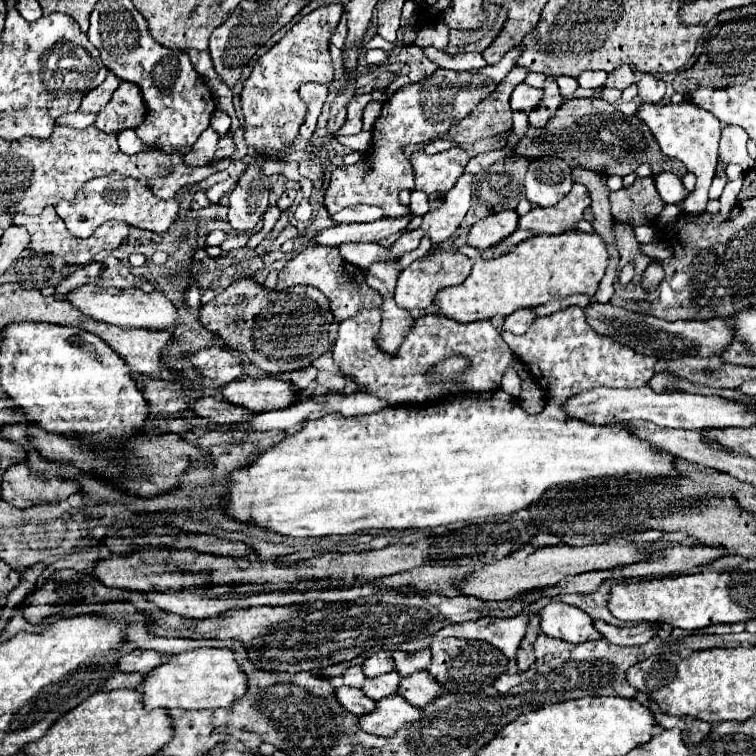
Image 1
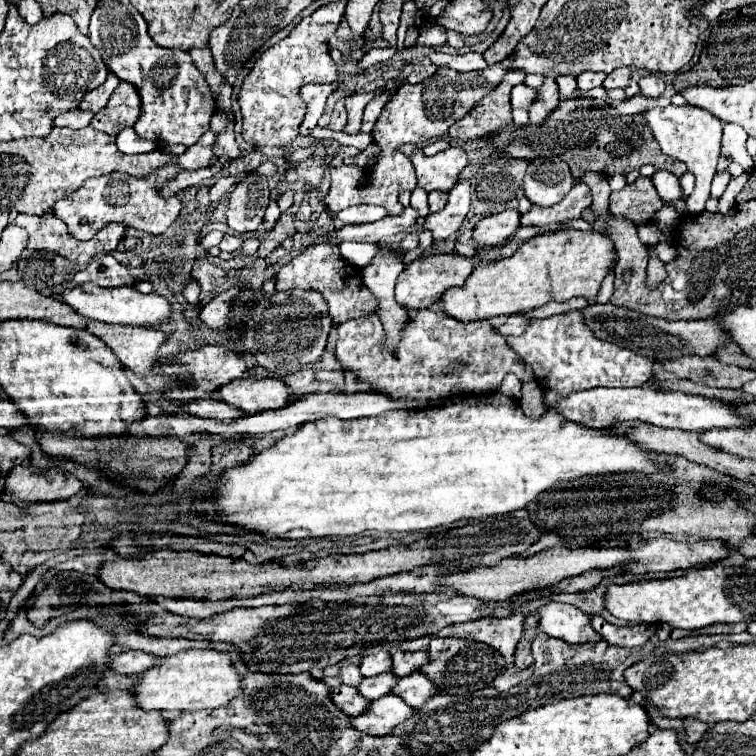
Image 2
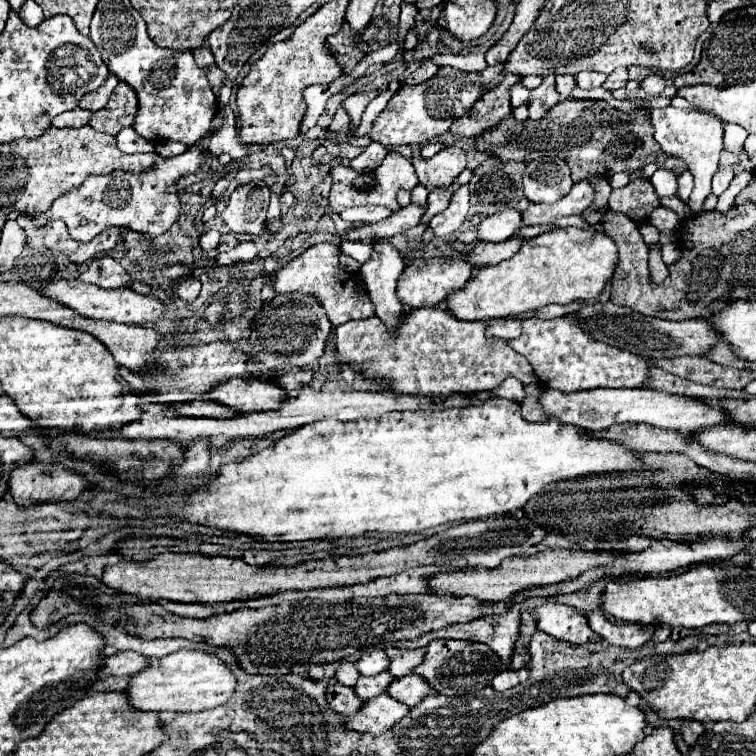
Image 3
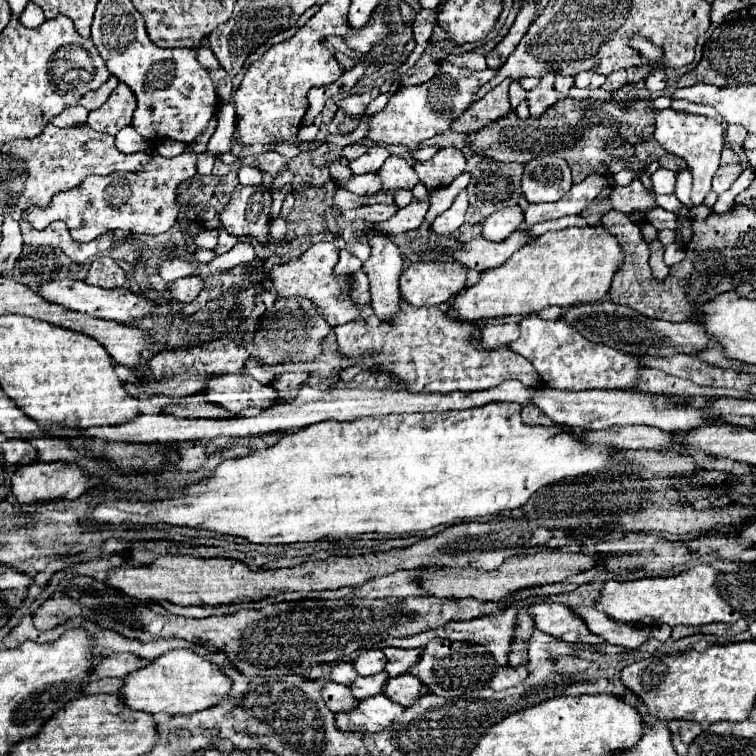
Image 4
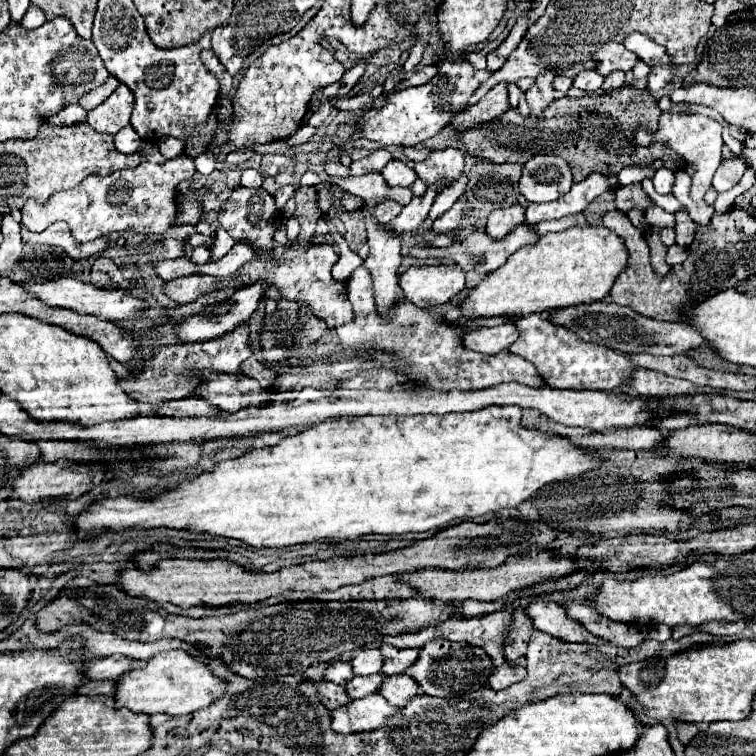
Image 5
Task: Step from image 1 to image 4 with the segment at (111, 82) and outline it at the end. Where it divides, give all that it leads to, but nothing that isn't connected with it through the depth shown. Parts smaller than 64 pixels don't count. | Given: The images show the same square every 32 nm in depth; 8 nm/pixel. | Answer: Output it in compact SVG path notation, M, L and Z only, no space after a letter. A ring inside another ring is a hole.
M110 76L98 90L92 90L88 92L86 96L80 98L80 106L84 106L86 110L94 110L94 108L100 108L100 104L104 104L108 100L108 96L112 94L112 90L118 86L118 80L116 76Z

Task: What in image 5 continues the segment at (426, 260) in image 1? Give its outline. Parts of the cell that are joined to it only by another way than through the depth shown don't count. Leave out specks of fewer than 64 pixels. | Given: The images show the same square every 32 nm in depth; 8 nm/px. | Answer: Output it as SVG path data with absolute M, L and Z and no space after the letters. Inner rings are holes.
M456 264L442 266L412 266L400 276L400 288L406 300L418 308L432 308L452 302L466 286L466 272Z

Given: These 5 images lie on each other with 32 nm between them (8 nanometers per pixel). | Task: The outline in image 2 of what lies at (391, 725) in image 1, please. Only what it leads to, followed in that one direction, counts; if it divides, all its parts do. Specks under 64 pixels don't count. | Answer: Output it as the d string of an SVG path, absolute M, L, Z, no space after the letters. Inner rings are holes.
M388 694L380 696L380 700L372 700L370 708L352 718L352 726L372 736L384 736L408 716L414 716L414 708L408 708L398 696Z

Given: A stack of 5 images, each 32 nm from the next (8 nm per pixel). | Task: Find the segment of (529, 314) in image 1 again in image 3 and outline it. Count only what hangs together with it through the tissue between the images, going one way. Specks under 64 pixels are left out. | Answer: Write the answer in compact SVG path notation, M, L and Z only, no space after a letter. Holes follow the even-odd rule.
M506 320L504 324L494 324L486 328L486 338L488 340L514 340L522 332L522 322L520 320Z

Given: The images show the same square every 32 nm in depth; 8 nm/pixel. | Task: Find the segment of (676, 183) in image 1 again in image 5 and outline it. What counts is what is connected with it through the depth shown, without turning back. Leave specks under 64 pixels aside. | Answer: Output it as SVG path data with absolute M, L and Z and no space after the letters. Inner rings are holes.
M660 168L660 170L656 170L652 182L654 182L654 188L658 194L670 194L672 186L674 186L674 172L668 168Z

